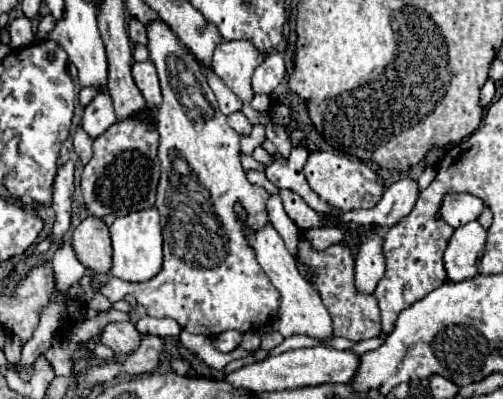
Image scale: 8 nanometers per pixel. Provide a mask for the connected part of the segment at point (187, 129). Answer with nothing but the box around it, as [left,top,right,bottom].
[92,18,280,336]

